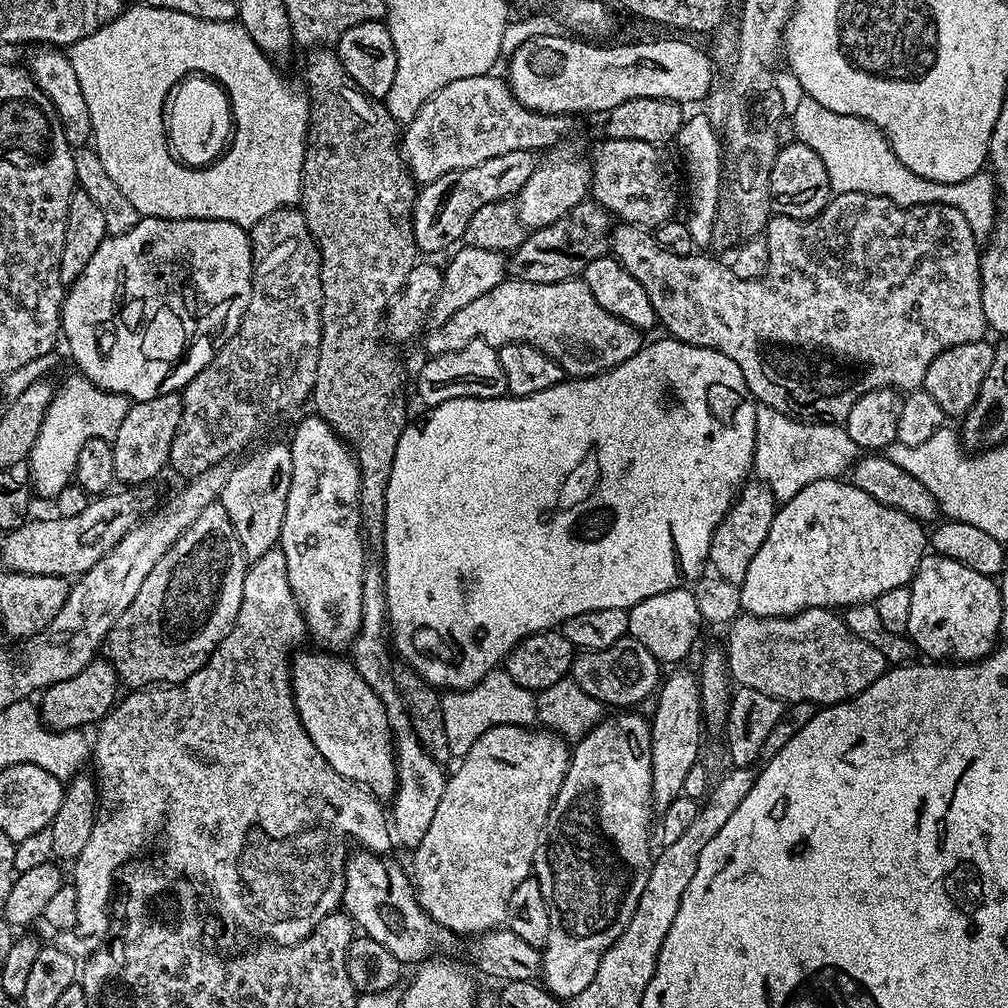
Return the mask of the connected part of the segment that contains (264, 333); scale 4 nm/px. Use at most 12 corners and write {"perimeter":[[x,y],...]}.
{"perimeter":[[299,207],[250,229],[240,325],[182,389],[183,478],[312,395],[320,252]]}

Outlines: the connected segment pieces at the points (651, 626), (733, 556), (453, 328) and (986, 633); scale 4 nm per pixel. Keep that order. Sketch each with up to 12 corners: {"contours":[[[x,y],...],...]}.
{"contours":[[[687,587],[627,609],[628,636],[664,666],[686,659],[702,619]],[[749,479],[708,547],[715,575],[744,581],[776,517],[770,486]],[[505,278],[425,335],[429,357],[529,344],[569,377],[626,362],[641,333],[583,279]],[[925,554],[910,585],[913,645],[936,662],[989,656],[999,583]]]}

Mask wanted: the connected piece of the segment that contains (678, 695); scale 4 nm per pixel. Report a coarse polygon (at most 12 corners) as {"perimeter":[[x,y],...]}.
{"perimeter":[[700,682],[655,693],[652,803],[663,810],[701,759]]}

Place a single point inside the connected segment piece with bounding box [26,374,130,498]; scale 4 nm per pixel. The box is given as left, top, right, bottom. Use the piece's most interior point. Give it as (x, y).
(80, 411)

